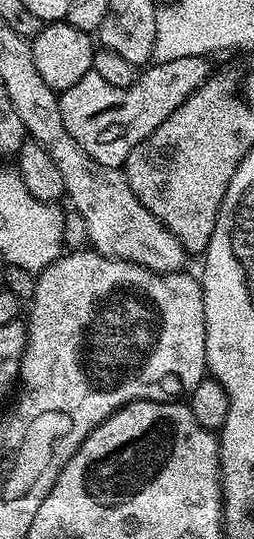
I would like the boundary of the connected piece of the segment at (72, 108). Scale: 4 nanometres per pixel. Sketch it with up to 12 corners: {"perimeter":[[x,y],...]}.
{"perimeter":[[207,57],[149,65],[132,86],[96,73],[59,95],[66,132],[123,167],[208,81]]}

